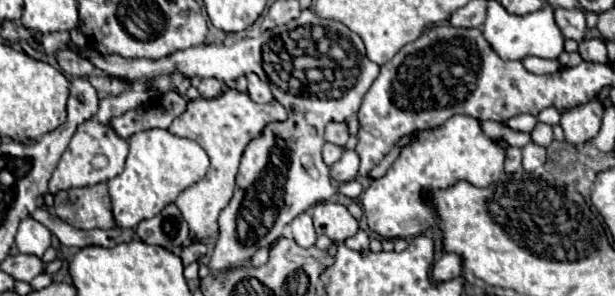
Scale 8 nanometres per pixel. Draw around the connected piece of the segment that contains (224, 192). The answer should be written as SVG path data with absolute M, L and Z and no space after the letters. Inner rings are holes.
M226 90L216 98L198 98L190 100L186 110L174 118L168 132L196 140L210 156L210 168L208 174L186 188L176 204L184 216L184 220L190 226L190 238L192 240L206 240L214 234L218 234L218 214L232 198L234 186L236 186L236 174L240 166L240 156L246 148L246 144L260 134L260 130L274 120L286 120L286 110L276 100L270 100L266 104L254 102L246 92L240 90Z

